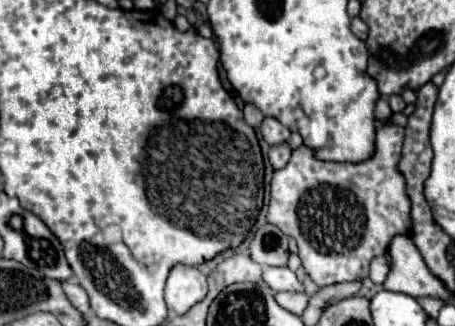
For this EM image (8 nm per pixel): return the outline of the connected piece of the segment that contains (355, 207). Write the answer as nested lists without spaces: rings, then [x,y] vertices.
[[[377,123],[377,151],[375,157],[357,165],[317,161],[313,151],[305,145],[291,153],[289,163],[273,173],[271,199],[267,221],[277,225],[285,235],[293,237],[299,247],[301,263],[307,275],[319,285],[327,287],[343,281],[361,281],[369,275],[369,263],[373,257],[385,255],[395,235],[411,235],[411,199],[407,195],[407,183],[397,169],[403,145],[403,127]]]

